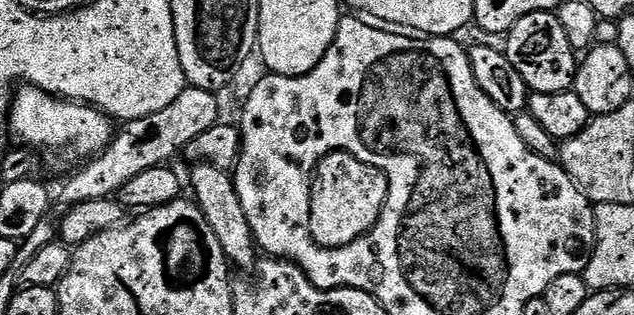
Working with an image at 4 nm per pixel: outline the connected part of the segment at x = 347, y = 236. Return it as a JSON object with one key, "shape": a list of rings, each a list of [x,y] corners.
{"shape":[[[332,151],[321,158],[314,170],[310,196],[308,196],[308,230],[316,245],[328,249],[344,247],[363,238],[374,225],[377,226],[383,204],[378,201],[378,178],[375,168],[368,163],[360,162],[352,154],[345,151]]]}

